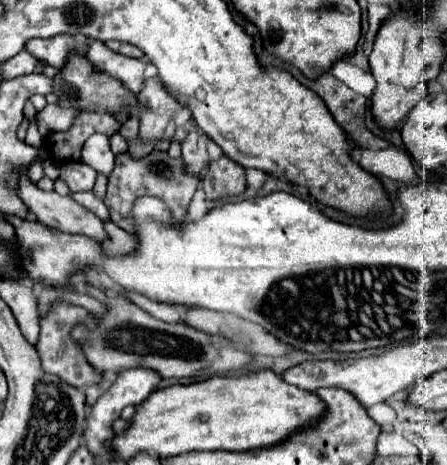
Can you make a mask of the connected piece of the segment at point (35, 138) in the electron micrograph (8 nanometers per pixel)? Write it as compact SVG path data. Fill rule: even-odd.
M35 120L29 124L27 138L25 138L25 144L29 144L29 146L35 146L35 148L43 146L43 136L37 132L37 124L35 124Z

